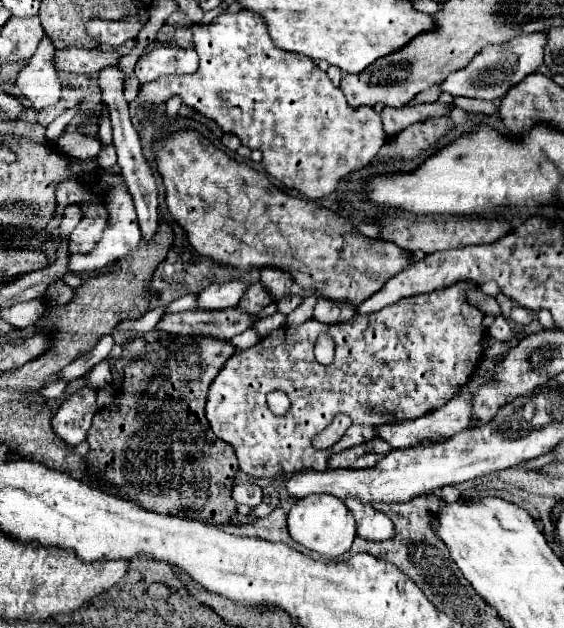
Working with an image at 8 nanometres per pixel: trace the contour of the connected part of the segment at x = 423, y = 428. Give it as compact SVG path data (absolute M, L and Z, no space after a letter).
M502 356L498 358L486 358L482 360L480 368L476 370L472 382L468 388L462 388L460 394L456 394L446 406L430 412L430 414L424 414L422 418L416 418L416 420L410 420L410 422L400 422L400 424L390 424L390 426L380 426L378 428L378 436L382 436L386 442L392 444L392 448L412 448L412 446L418 446L418 444L428 444L428 442L434 442L438 438L452 438L454 434L458 434L460 430L466 430L472 422L474 422L474 414L472 414L472 400L476 396L476 392L480 390L480 386L484 384L490 384L494 380L494 372L496 372L496 366L502 362Z

